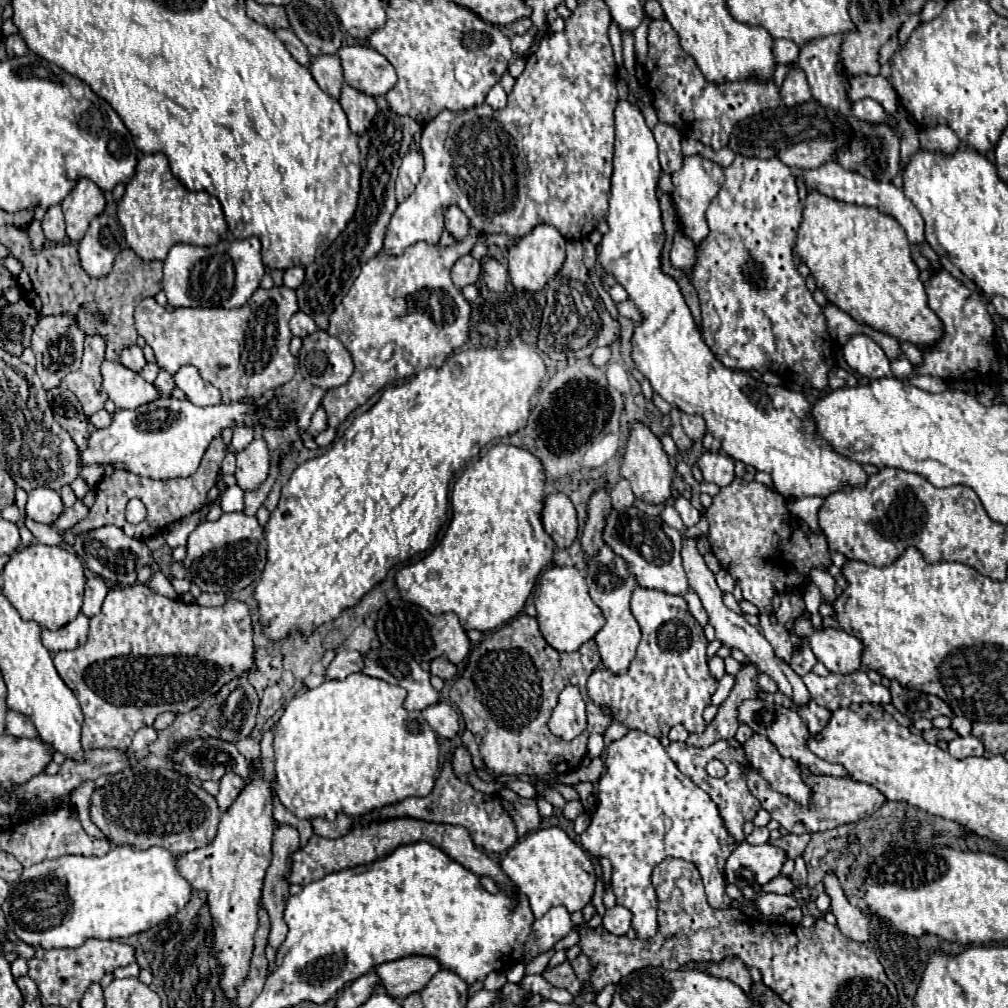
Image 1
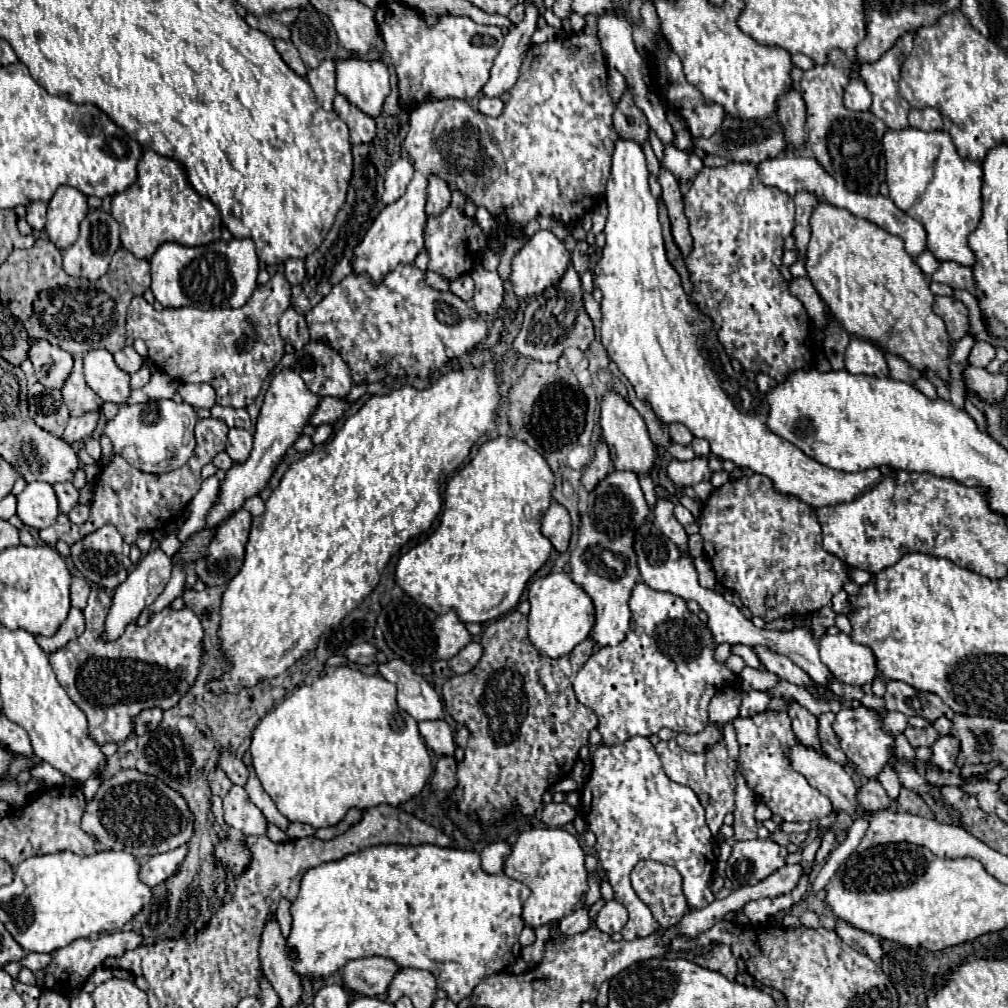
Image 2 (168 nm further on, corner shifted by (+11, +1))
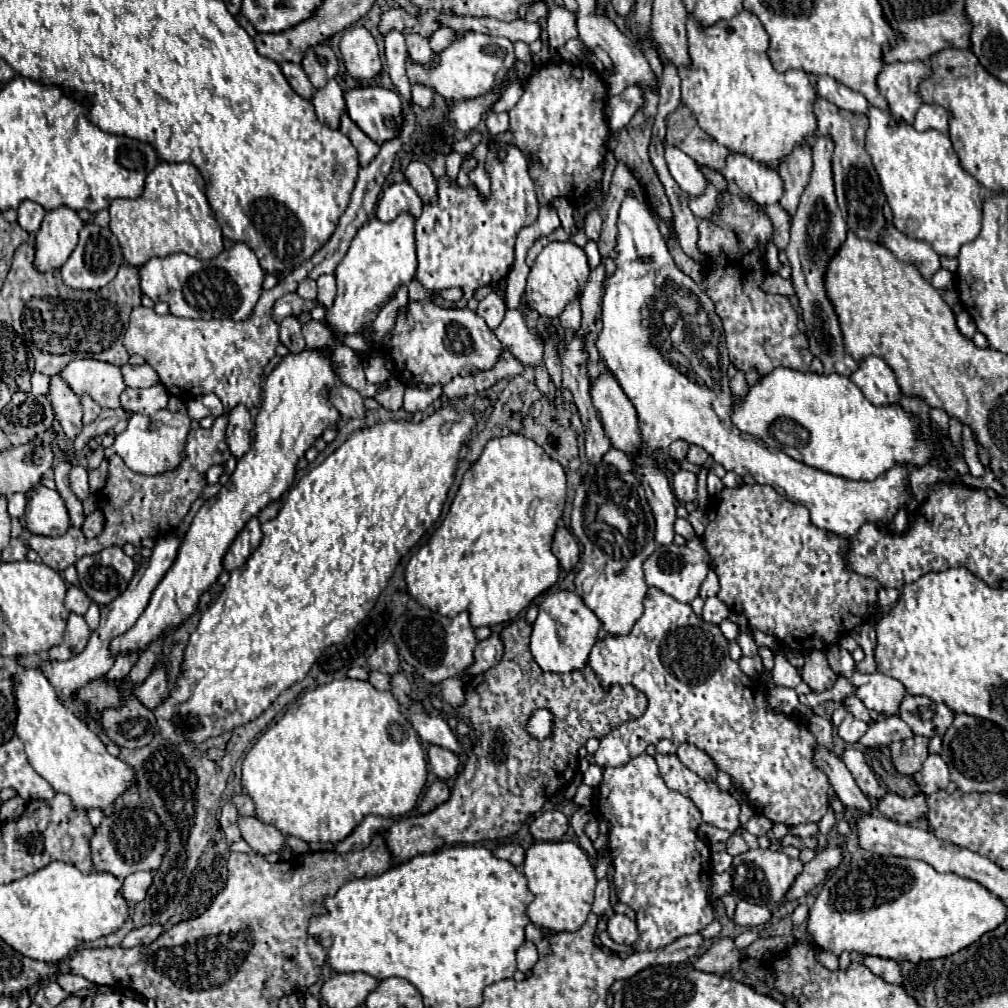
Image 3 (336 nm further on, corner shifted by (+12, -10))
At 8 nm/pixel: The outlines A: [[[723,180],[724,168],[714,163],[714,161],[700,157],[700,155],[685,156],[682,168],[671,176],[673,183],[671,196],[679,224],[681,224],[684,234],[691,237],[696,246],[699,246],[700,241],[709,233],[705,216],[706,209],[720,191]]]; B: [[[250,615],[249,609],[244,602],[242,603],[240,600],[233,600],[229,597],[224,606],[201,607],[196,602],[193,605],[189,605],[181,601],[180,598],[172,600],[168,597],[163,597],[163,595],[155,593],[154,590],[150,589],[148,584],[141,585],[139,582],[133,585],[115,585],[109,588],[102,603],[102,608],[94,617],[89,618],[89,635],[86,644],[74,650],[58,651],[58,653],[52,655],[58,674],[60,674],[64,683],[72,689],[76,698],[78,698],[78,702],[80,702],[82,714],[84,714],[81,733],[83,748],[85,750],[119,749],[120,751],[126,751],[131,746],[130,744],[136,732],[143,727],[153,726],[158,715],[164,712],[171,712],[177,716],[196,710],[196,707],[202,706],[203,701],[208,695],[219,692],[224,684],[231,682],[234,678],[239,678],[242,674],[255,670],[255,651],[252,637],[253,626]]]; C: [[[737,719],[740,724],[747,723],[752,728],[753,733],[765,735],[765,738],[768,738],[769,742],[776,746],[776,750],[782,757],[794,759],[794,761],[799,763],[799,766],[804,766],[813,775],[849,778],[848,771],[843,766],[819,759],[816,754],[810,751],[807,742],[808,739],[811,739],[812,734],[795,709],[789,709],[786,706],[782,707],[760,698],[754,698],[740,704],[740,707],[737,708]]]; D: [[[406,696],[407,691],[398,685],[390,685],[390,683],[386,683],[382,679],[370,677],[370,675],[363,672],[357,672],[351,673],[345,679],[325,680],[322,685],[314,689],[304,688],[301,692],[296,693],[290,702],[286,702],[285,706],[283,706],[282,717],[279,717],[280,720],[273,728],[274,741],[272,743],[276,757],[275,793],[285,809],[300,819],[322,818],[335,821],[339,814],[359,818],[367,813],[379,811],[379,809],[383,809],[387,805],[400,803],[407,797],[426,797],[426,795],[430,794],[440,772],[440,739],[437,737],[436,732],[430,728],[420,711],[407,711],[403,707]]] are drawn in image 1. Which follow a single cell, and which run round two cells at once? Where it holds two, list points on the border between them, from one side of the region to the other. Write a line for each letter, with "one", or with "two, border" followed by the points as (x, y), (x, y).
A: one
B: one
C: one
D: one

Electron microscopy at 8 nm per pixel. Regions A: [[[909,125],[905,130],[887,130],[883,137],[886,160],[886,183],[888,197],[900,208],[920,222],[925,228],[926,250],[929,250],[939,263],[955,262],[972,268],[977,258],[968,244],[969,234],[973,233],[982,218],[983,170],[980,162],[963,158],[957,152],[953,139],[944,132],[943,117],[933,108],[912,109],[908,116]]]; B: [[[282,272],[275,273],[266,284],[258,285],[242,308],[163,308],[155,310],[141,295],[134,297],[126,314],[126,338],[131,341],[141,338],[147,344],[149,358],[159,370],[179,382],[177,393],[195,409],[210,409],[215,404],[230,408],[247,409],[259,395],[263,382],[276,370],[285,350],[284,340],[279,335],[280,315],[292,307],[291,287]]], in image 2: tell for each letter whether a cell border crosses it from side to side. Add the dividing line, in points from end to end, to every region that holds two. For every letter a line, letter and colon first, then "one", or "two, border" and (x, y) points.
A: two, border (910, 126), (923, 131), (943, 130)
B: two, border (179, 383), (208, 383), (214, 391), (216, 403)

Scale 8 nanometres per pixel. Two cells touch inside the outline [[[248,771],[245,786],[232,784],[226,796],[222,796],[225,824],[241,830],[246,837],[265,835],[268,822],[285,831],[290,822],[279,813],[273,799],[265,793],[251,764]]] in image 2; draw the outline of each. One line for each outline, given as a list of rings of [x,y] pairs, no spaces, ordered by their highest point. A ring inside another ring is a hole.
[[[251,764],[248,766],[248,771],[248,780],[244,787],[251,802],[261,810],[268,822],[277,825],[282,831],[285,831],[290,822],[285,816],[282,816],[279,813],[279,810],[275,807],[275,803],[273,803],[273,799],[265,793],[265,790],[263,790],[263,786],[257,777],[257,773],[253,771]]]
[[[232,784],[222,799],[223,817],[227,826],[241,830],[246,837],[265,835],[268,820],[251,802],[244,786]]]

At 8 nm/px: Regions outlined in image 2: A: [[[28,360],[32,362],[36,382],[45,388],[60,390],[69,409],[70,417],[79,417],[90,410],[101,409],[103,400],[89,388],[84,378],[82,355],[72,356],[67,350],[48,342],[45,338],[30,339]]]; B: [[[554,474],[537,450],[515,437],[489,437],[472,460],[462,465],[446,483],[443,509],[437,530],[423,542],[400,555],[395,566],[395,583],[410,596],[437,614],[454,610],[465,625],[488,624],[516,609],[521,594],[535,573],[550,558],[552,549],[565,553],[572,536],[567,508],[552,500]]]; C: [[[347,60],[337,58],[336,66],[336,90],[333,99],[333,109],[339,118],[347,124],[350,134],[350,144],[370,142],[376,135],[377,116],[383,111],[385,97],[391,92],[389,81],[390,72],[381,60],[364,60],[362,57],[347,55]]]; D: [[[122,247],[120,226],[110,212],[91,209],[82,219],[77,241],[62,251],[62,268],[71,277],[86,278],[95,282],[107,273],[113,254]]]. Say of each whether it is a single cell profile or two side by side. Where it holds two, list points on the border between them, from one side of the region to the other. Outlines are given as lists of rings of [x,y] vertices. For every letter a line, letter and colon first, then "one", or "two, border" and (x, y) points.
A: two, border (74, 357), (71, 370), (60, 389)
B: two, border (552, 500), (540, 518), (540, 532), (553, 548)
C: two, border (337, 93), (344, 95), (373, 118)
D: one

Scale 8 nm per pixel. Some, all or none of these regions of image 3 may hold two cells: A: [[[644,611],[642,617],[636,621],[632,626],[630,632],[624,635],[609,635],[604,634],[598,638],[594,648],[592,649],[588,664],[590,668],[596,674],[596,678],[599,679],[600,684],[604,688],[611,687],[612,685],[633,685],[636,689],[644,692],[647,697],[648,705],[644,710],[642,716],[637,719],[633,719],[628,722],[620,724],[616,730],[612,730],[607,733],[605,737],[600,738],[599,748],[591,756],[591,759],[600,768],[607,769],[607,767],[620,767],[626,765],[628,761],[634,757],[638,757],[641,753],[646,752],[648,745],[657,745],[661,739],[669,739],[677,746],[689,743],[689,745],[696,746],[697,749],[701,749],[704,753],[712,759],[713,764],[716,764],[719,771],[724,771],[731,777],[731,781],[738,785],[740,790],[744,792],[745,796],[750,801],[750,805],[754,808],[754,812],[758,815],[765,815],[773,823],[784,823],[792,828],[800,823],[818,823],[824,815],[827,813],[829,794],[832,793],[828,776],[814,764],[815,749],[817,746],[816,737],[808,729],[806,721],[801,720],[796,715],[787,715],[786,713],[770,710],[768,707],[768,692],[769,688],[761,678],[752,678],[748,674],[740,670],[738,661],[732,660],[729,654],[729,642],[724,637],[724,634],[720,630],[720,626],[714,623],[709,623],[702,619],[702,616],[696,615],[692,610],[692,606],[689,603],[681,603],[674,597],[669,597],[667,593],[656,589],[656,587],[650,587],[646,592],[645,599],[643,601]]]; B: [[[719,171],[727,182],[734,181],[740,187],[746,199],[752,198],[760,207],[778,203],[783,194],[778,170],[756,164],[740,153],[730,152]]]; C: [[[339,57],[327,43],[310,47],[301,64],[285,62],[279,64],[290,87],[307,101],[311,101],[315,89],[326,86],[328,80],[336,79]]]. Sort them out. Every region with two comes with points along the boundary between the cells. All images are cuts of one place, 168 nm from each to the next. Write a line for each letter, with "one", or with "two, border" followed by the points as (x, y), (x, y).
A: one
B: one
C: two, border (301, 64), (301, 68), (309, 82), (315, 88)

